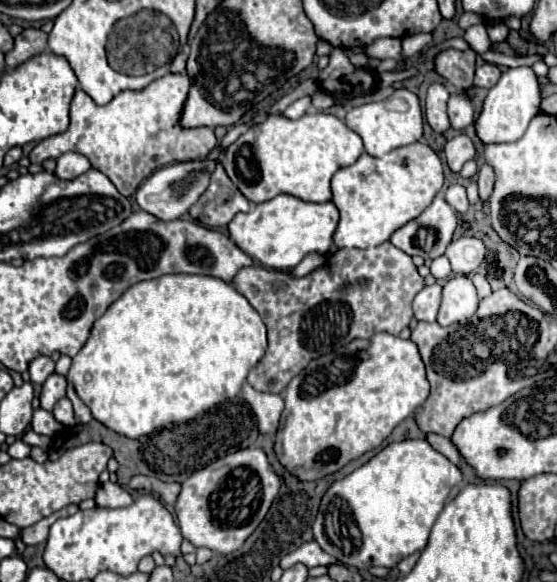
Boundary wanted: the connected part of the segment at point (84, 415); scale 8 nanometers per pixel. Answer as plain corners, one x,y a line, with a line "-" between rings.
68,385
68,389
66,389
66,397
68,397
68,399
72,401
72,405
74,405
74,415
76,415
78,423
88,423
88,421
92,419
92,413
90,413
90,409
80,401
80,397
76,395
76,391
74,391
72,385

